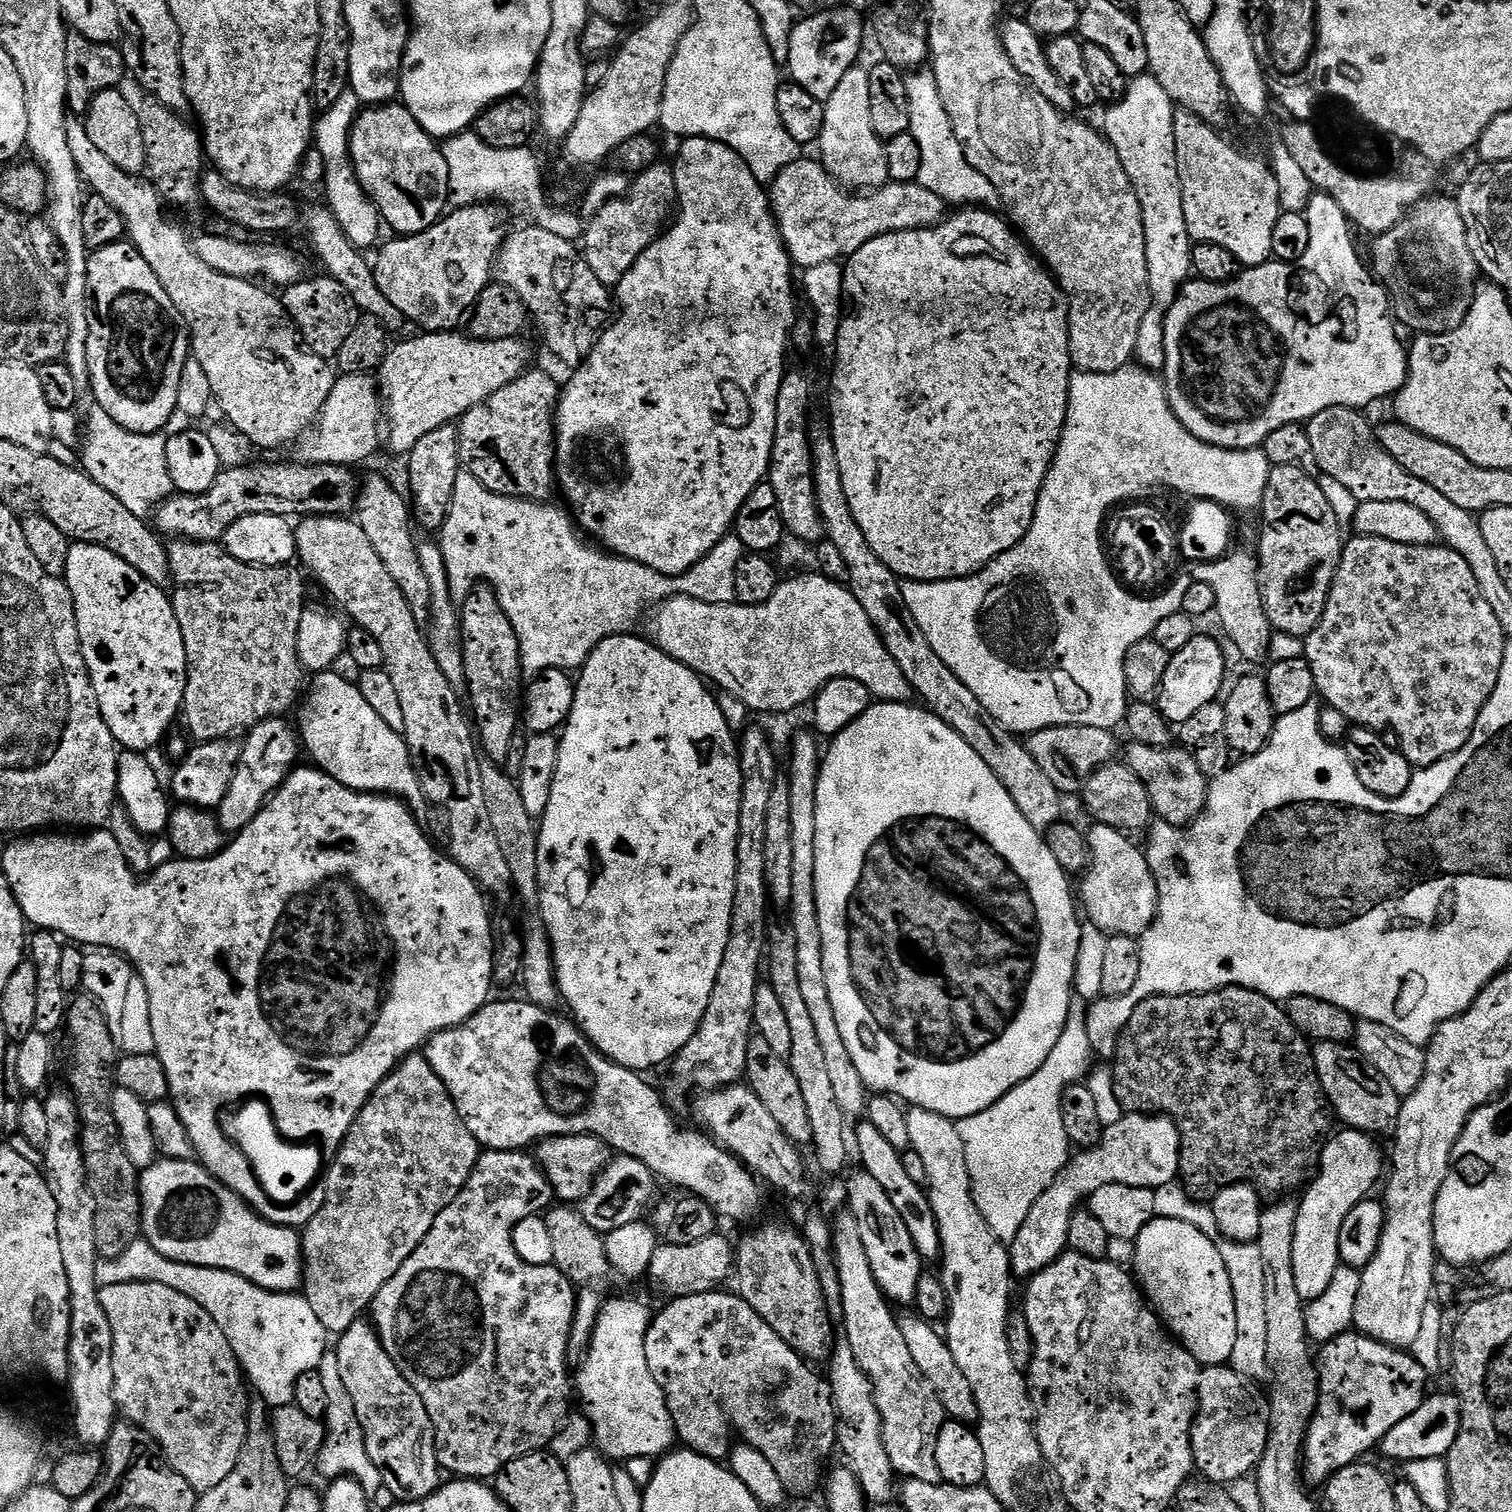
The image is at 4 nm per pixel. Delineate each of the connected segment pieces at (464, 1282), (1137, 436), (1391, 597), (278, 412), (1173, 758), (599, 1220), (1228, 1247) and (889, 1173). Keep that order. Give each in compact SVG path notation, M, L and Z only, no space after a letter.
M524 1150L481 1151L480 1160L470 1174L466 1186L458 1194L458 1198L454 1198L454 1202L450 1202L450 1206L446 1206L446 1210L442 1210L438 1218L434 1218L434 1226L430 1226L430 1234L426 1234L418 1250L414 1250L414 1254L406 1258L402 1270L398 1270L398 1274L394 1274L394 1278L390 1278L386 1286L382 1286L382 1290L372 1301L371 1323L376 1325L380 1340L386 1346L390 1358L394 1358L398 1370L402 1370L406 1382L410 1382L410 1386L418 1390L422 1402L426 1402L430 1422L434 1422L436 1431L438 1462L441 1469L445 1473L452 1472L448 1474L453 1477L482 1481L494 1478L502 1470L502 1466L506 1466L506 1462L514 1462L514 1458L522 1458L528 1452L547 1449L570 1415L568 1407L571 1406L572 1400L574 1404L574 1380L571 1375L568 1377L568 1367L570 1367L568 1347L576 1313L577 1285L566 1279L552 1264L530 1266L522 1262L522 1258L518 1258L518 1250L514 1250L512 1245L512 1235L518 1222L531 1216L541 1215L545 1210L551 1209L553 1204L552 1183L549 1182L547 1174L535 1155Z
M1151 74L1131 77L1123 100L1111 105L1107 111L1102 132L1114 146L1136 188L1146 230L1146 262L1152 301L1148 303L1142 326L1138 326L1135 359L1156 372L1156 376L1137 366L1106 374L1077 371L1070 382L1064 429L1038 494L1030 530L1026 530L1024 537L1010 550L991 560L973 576L934 582L905 580L902 583L902 598L906 598L910 614L914 614L918 626L922 626L926 642L934 646L934 654L938 654L938 658L966 682L984 709L1013 734L1037 732L1055 724L1119 729L1130 703L1124 669L1126 650L1130 650L1134 642L1149 639L1162 618L1170 618L1170 614L1184 607L1186 590L1190 590L1188 580L1180 580L1164 600L1156 600L1153 604L1140 604L1140 600L1132 600L1120 592L1118 580L1107 577L1100 561L1100 544L1096 544L1100 511L1112 500L1146 491L1151 484L1171 482L1183 491L1204 496L1233 513L1248 512L1251 508L1253 511L1264 501L1266 482L1273 470L1263 447L1219 448L1194 438L1194 434L1178 422L1170 406L1163 379L1157 375L1166 358L1164 323L1180 289L1193 275L1194 243L1186 230L1186 214L1182 210L1174 142L1176 112L1166 90L1162 90Z
M1353 535L1351 539L1345 543L1344 553L1340 556L1340 565L1330 586L1326 610L1322 610L1318 626L1314 626L1310 635L1303 637L1302 655L1308 661L1310 670L1314 670L1316 691L1319 699L1327 707L1341 712L1349 725L1372 728L1381 734L1387 733L1386 730L1389 728L1396 735L1395 743L1400 752L1412 763L1413 769L1428 768L1450 758L1455 752L1462 750L1466 742L1470 742L1472 731L1478 722L1478 714L1482 714L1490 694L1494 694L1494 686L1498 686L1498 674L1502 674L1502 654L1506 643L1502 622L1498 622L1494 610L1490 610L1490 602L1482 598L1482 590L1478 590L1478 578L1474 578L1470 562L1466 562L1466 558L1462 558L1462 554L1458 554L1454 549L1441 546L1439 543L1418 546L1386 542L1386 538L1369 536Z
M69 118L66 122L66 142L70 142L70 154L74 154L74 166L78 166L83 183L87 187L89 184L92 187L91 191L95 195L106 198L106 202L110 202L110 206L114 206L114 210L118 210L118 214L122 214L127 239L138 250L138 254L142 254L142 258L146 258L146 263L150 265L150 270L154 270L154 274L158 274L158 282L162 282L162 290L166 290L166 294L170 294L170 302L174 302L174 306L178 306L178 314L182 314L184 326L188 329L191 355L198 362L202 362L202 370L206 370L206 378L210 381L212 399L217 400L222 406L225 421L229 425L232 423L250 443L257 444L260 448L280 448L283 444L289 443L288 445L291 445L299 440L315 424L316 419L320 416L322 406L326 402L326 398L330 398L330 390L336 384L337 378L333 365L325 357L315 356L313 352L308 351L307 347L302 343L292 321L288 319L283 303L277 297L275 300L267 292L267 290L269 291L267 287L261 286L259 283L251 280L230 278L226 274L220 274L218 270L212 270L210 266L206 266L206 262L202 262L202 258L198 258L198 254L193 250L190 236L187 236L178 225L172 224L171 218L164 213L164 208L166 209L165 201L162 199L160 191L152 185L152 181L140 174L130 174L126 170L118 170L118 166L114 166L114 162L110 162L110 158L106 158L106 154L102 154L102 150L98 150L98 146L94 146L94 142L90 142L90 134L85 130L83 123L79 119Z
M1135 742L1129 745L1125 752L1123 749L1123 763L1134 770L1134 774L1138 774L1138 778L1146 786L1152 799L1153 813L1165 824L1187 828L1204 811L1210 783L1209 777L1202 774L1198 762L1194 762L1191 751L1187 747L1176 748L1177 746L1155 748Z
M617 1155L609 1160L599 1178L594 1182L590 1194L579 1201L578 1211L595 1232L607 1234L619 1230L621 1226L630 1226L641 1219L640 1216L652 1204L656 1196L658 1177L646 1166L646 1162L638 1162L638 1158Z
M1221 1239L1218 1244L1222 1262L1226 1262L1226 1274L1230 1274L1230 1286L1234 1290L1234 1314L1238 1314L1238 1338L1234 1341L1234 1354L1230 1367L1238 1374L1260 1378L1268 1371L1266 1366L1266 1270L1262 1266L1262 1250L1259 1243L1238 1244L1235 1240Z
M860 1122L854 1128L854 1148L860 1151L860 1160L863 1171L866 1171L877 1180L882 1190L890 1194L890 1202L894 1202L894 1207L898 1209L898 1215L902 1217L902 1222L906 1222L906 1230L910 1230L910 1238L914 1238L914 1246L918 1250L921 1261L932 1262L940 1259L940 1235L938 1234L938 1222L934 1218L934 1210L928 1201L927 1191L921 1185L914 1182L906 1174L906 1166L902 1166L902 1152L899 1148L892 1148L878 1130L867 1122Z

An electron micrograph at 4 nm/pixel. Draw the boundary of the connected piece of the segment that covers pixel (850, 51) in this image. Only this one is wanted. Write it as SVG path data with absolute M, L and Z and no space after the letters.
M841 6L841 8L832 8L829 12L825 10L816 10L808 16L801 19L794 27L790 34L790 54L786 65L786 72L793 76L795 87L802 92L811 92L813 94L827 94L834 91L838 82L842 82L846 70L857 67L860 56L860 47L864 44L864 24L866 28L866 20L864 20L859 11L855 8Z

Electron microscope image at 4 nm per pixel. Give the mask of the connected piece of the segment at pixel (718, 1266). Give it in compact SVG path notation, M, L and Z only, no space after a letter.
M723 1234L702 1238L689 1244L660 1242L654 1250L654 1258L650 1262L646 1276L665 1292L665 1297L697 1296L703 1292L717 1291L723 1285L720 1283L727 1276L733 1275L735 1262L736 1249L733 1241L728 1241Z

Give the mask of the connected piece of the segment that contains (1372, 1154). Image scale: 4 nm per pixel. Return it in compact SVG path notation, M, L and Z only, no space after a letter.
M1341 1129L1321 1149L1316 1178L1312 1186L1299 1199L1294 1228L1293 1269L1294 1282L1299 1297L1306 1302L1321 1297L1335 1278L1340 1258L1341 1230L1350 1210L1364 1199L1377 1182L1386 1160L1377 1144L1377 1139L1367 1132L1356 1129Z

